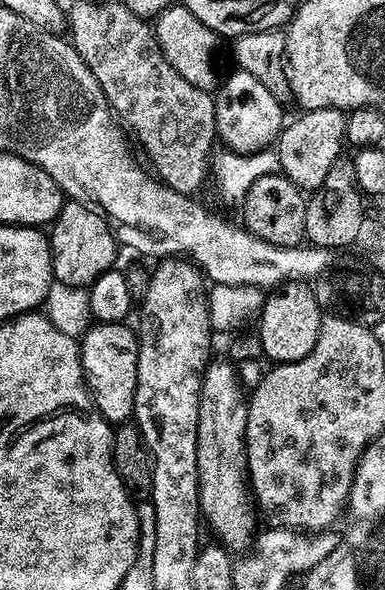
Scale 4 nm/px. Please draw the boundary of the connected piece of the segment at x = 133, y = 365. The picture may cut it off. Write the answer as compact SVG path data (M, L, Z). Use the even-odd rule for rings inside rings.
M96 323L83 338L79 338L80 362L84 368L86 388L92 394L96 409L109 423L124 423L133 416L134 395L138 383L137 334L124 323Z

